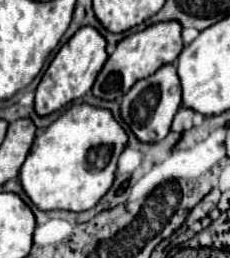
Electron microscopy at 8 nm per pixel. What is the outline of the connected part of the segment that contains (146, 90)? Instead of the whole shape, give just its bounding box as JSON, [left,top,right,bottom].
[121,65,181,143]

